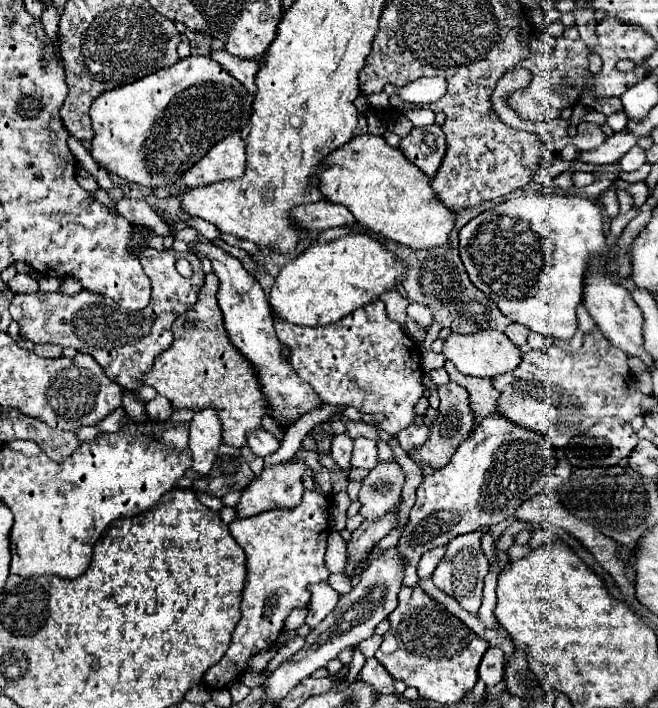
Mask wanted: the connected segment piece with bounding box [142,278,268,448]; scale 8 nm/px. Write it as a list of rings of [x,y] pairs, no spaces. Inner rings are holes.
[[[206,278],[194,308],[174,322],[172,332],[174,344],[156,356],[152,368],[142,376],[142,382],[152,386],[160,396],[166,396],[176,410],[214,408],[222,422],[222,442],[242,448],[246,444],[246,432],[260,428],[268,402],[260,392],[254,368],[230,344],[222,316],[210,316],[210,278]]]

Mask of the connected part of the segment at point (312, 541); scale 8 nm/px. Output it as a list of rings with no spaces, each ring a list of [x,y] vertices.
[[[314,486],[314,490],[304,490],[302,500],[296,508],[268,510],[260,516],[234,520],[230,532],[234,540],[242,546],[246,554],[246,582],[242,590],[242,618],[232,632],[232,642],[224,658],[208,668],[204,682],[208,688],[226,688],[236,674],[246,672],[248,660],[258,652],[276,642],[282,632],[284,620],[296,608],[308,608],[310,586],[326,582],[330,572],[324,564],[326,540],[328,540],[328,514],[332,498]]]

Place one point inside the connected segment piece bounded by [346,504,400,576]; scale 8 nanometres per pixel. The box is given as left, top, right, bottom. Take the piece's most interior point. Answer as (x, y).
(363, 537)

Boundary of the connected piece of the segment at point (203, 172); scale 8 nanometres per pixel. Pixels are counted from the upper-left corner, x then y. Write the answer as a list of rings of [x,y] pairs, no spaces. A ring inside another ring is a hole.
[[[240,134],[226,136],[220,144],[210,148],[210,152],[196,162],[184,176],[184,184],[188,188],[214,184],[228,178],[240,178],[246,166],[246,152]]]

